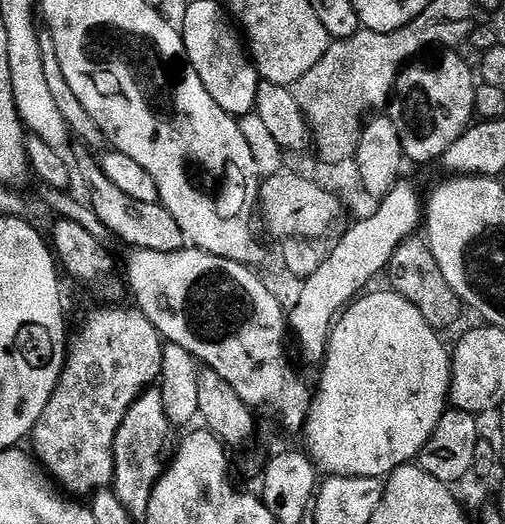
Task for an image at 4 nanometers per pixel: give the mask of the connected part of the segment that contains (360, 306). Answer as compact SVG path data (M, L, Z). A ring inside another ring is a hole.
M367 292L365 295L359 296L357 300L346 306L344 312L334 322L334 328L330 331L330 342L326 348L326 359L320 365L322 378L318 381L318 389L316 385L316 392L313 394L310 402L310 413L306 416L304 426L304 438L306 437L307 445L305 448L308 450L308 456L318 466L319 470L326 475L335 477L385 478L393 469L398 469L401 465L411 464L417 458L419 451L424 447L424 443L428 443L432 431L436 431L436 423L440 423L443 413L448 408L451 350L448 348L448 345L446 349L445 343L438 338L441 337L439 330L428 324L424 319L424 315L420 315L420 311L416 311L416 307L412 307L412 303L408 303L396 292L385 292Z

